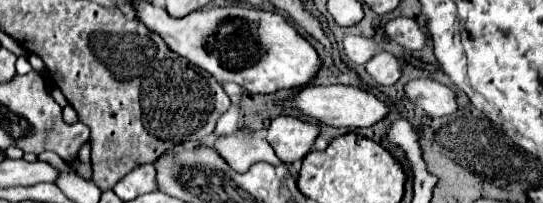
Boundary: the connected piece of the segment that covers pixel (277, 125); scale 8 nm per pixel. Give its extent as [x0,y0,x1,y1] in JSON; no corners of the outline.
[267,116,317,164]

